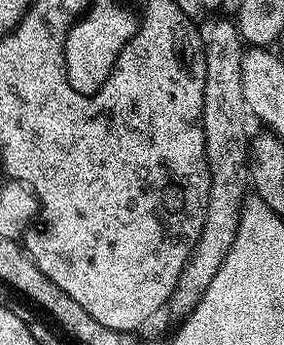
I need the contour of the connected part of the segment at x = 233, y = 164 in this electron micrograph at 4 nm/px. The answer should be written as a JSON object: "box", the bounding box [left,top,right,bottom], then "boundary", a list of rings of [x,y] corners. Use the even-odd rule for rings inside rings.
{"box":[167,19,251,322],"boundary":[[[220,19],[203,32],[205,81],[201,125],[205,135],[211,190],[207,198],[207,214],[203,230],[175,282],[175,290],[171,290],[171,298],[167,305],[167,312],[170,312],[177,322],[183,321],[186,316],[193,313],[195,306],[199,306],[203,294],[207,294],[207,286],[211,286],[215,274],[219,274],[219,266],[223,266],[223,258],[227,258],[227,250],[231,250],[231,242],[235,242],[235,234],[239,230],[241,204],[251,188],[248,170],[250,137],[245,134],[247,109],[241,77],[243,41],[232,19]]]}

